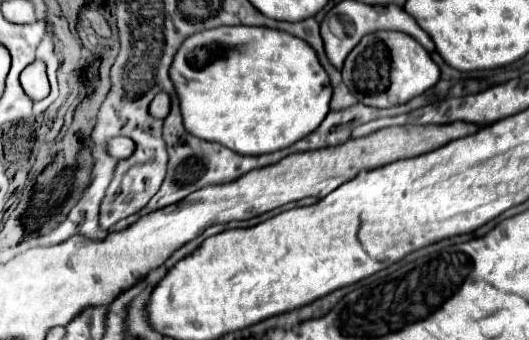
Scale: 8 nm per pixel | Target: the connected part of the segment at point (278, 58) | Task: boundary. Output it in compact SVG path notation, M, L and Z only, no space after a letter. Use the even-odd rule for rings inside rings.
M237 25L237 27L217 27L217 29L207 29L207 31L199 31L195 35L189 35L179 51L173 57L173 63L169 67L169 77L175 85L175 93L179 97L179 109L181 109L181 117L183 117L183 127L187 133L197 135L199 139L205 141L213 141L219 143L235 153L241 155L263 155L263 153L273 153L279 149L285 149L289 145L293 145L295 141L303 139L305 135L309 135L309 131L317 129L317 123L321 123L321 119L329 113L329 99L331 99L331 85L329 85L329 77L323 71L323 67L317 61L315 51L301 39L283 33L283 31L275 31L275 29L267 29L267 27L245 27L245 25ZM201 51L207 53L207 57L195 57L201 55Z

